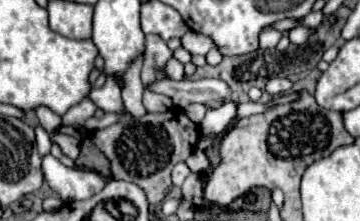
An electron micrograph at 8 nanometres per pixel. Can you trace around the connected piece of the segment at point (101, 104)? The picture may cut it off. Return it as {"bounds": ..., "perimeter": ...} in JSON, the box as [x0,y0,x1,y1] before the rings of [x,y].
{"bounds":[87,74,123,112],"perimeter":[[[107,74],[107,82],[101,88],[91,86],[87,98],[101,110],[105,112],[121,112],[123,104],[121,104],[121,88],[117,82],[115,74]]]}

